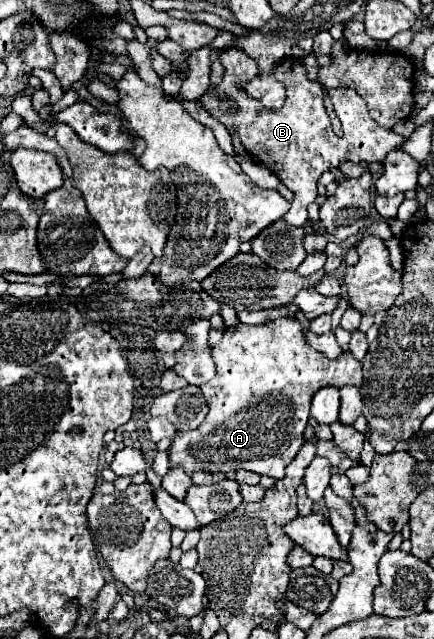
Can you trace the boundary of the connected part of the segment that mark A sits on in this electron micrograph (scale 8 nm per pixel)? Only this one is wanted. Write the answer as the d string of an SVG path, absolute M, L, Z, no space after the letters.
M281 317L257 327L227 327L223 339L213 347L213 357L217 363L217 375L209 383L201 385L201 391L209 403L209 415L197 429L177 433L173 445L169 447L171 465L181 465L189 475L195 471L235 473L245 469L275 479L285 477L285 467L295 459L305 443L303 431L307 427L309 401L313 399L313 393L327 385L361 385L361 363L351 355L351 351L343 351L337 359L327 359L323 353L317 353L305 343L299 321L291 317Z

